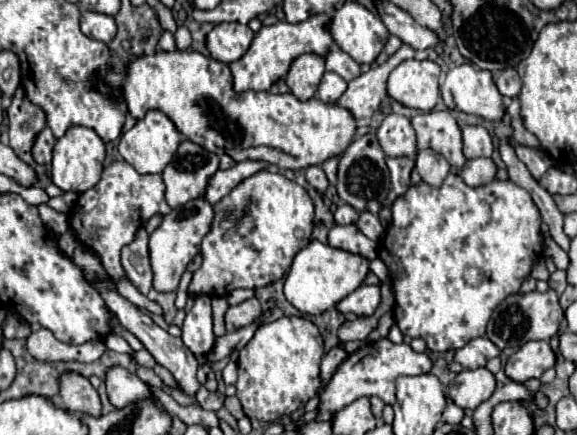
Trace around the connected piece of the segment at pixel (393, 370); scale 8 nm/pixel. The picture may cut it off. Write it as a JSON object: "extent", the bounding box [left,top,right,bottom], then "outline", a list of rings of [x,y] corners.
{"extent":[318,339,432,419],"outline":[[[388,339],[372,341],[372,343],[364,345],[362,349],[358,349],[356,353],[348,355],[348,359],[338,367],[338,371],[334,373],[330,383],[324,387],[324,391],[320,395],[320,407],[318,407],[320,413],[318,413],[318,419],[334,417],[342,407],[350,405],[358,397],[372,397],[372,395],[376,395],[384,403],[394,405],[394,399],[396,399],[396,391],[394,391],[396,379],[402,377],[402,375],[430,373],[430,369],[432,369],[430,357],[426,353],[414,351],[406,343],[394,345]]]}

